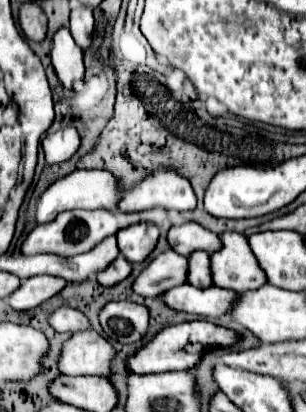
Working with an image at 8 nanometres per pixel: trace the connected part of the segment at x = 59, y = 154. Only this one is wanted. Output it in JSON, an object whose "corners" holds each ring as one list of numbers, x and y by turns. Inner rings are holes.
{"corners":[[64,126,60,130,56,130,54,134,48,134,42,140,42,148,46,154,46,164,60,164,72,158,72,154,78,150,80,146,80,136,76,132,76,128,72,126]]}

